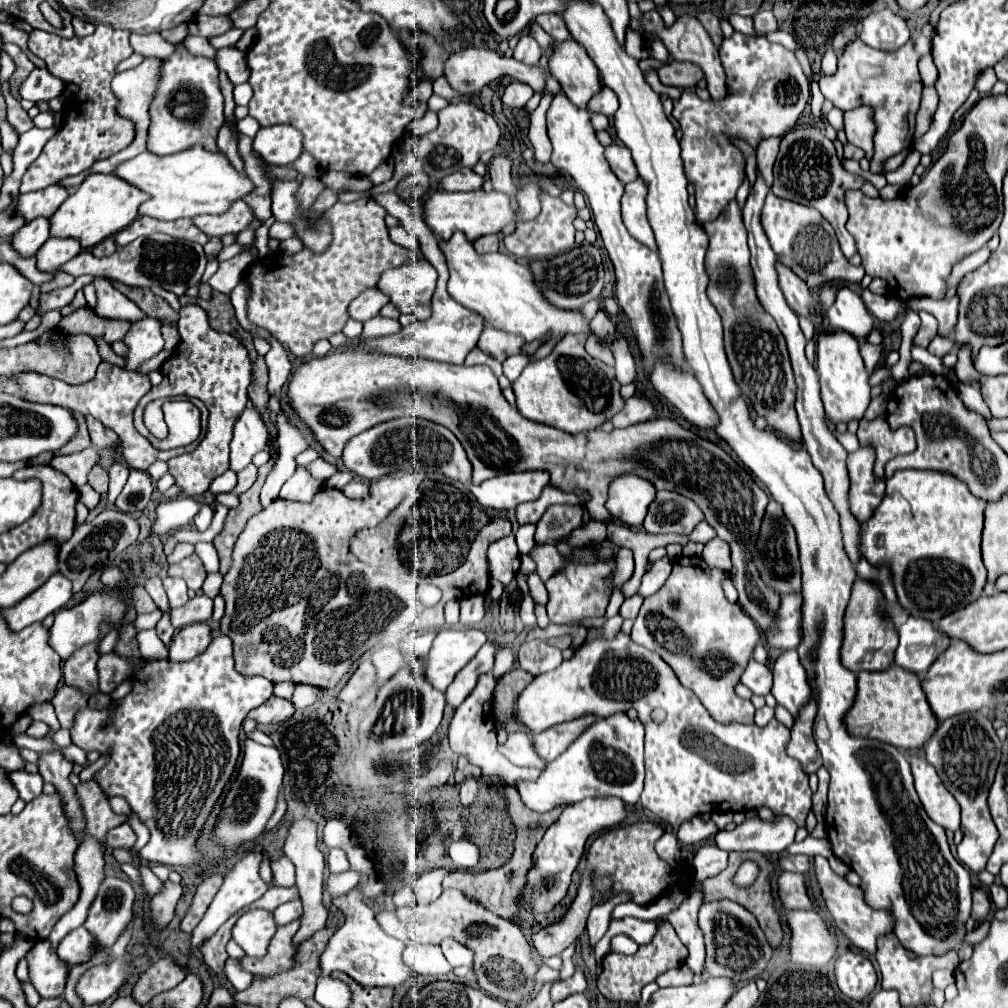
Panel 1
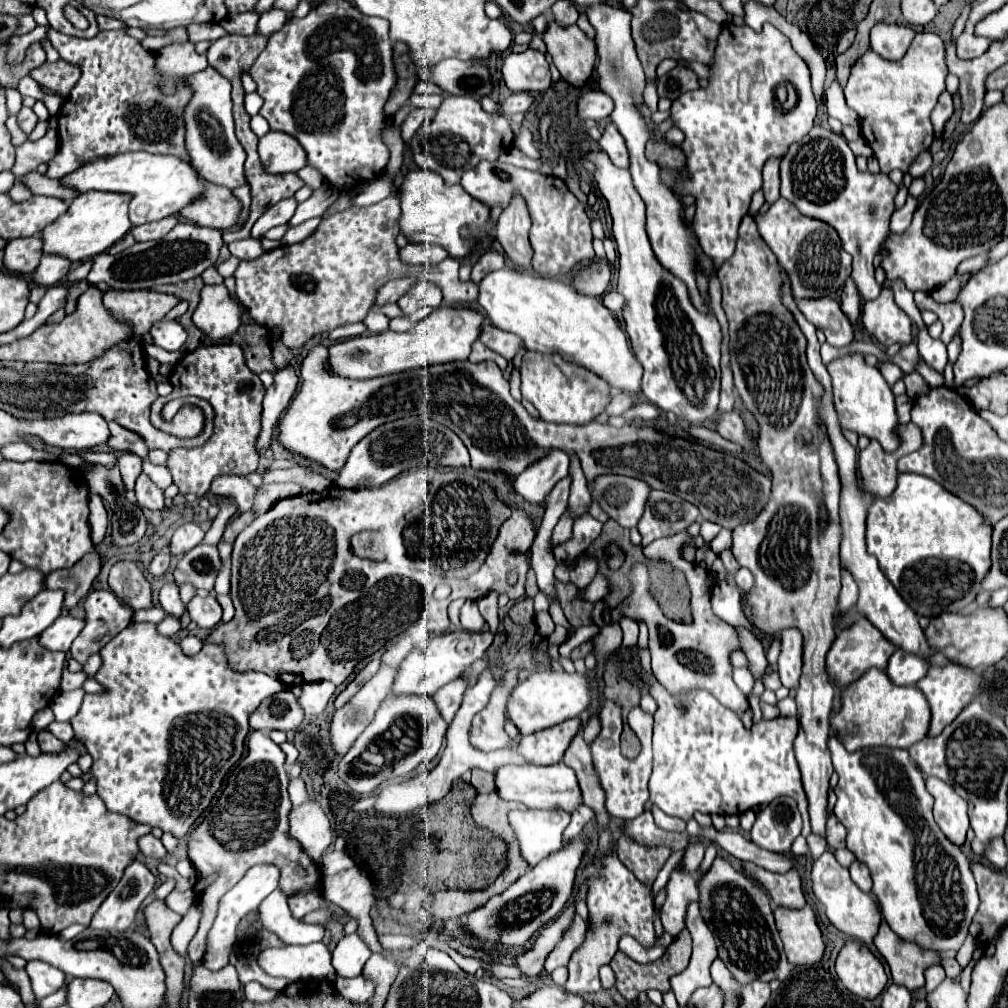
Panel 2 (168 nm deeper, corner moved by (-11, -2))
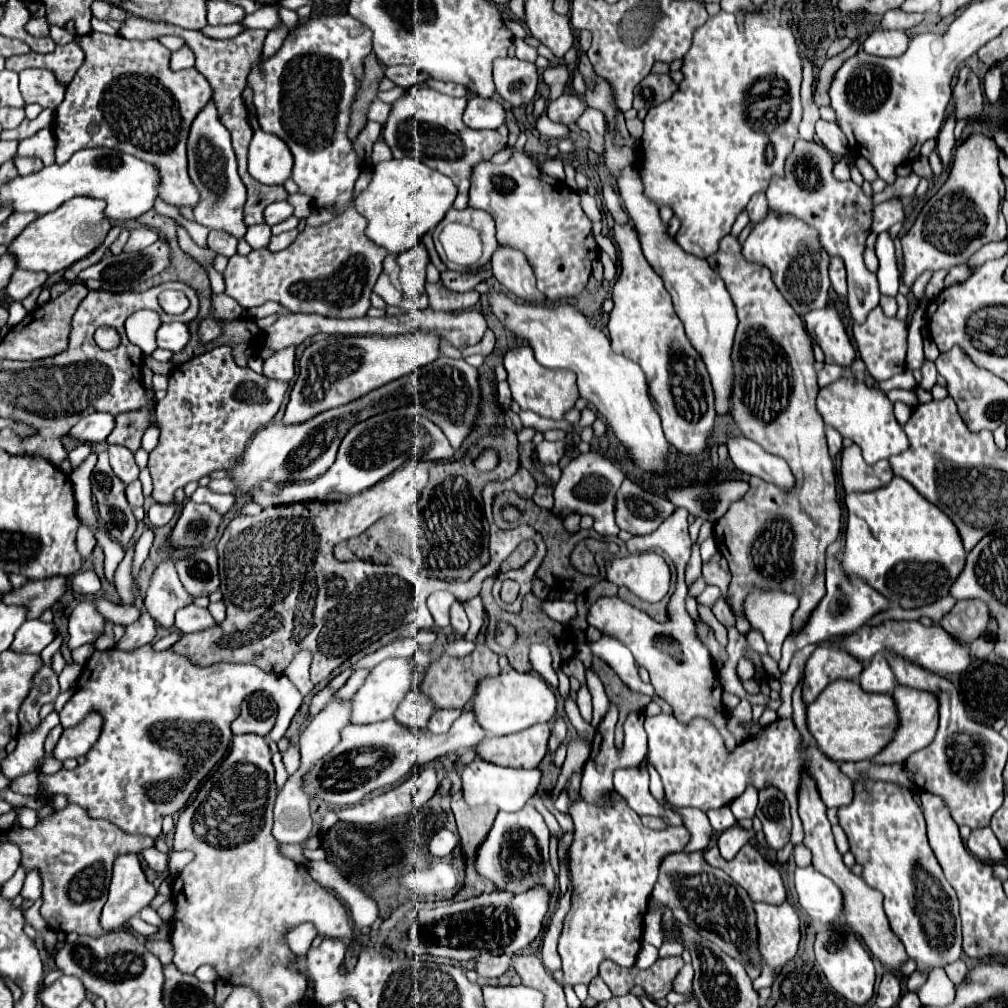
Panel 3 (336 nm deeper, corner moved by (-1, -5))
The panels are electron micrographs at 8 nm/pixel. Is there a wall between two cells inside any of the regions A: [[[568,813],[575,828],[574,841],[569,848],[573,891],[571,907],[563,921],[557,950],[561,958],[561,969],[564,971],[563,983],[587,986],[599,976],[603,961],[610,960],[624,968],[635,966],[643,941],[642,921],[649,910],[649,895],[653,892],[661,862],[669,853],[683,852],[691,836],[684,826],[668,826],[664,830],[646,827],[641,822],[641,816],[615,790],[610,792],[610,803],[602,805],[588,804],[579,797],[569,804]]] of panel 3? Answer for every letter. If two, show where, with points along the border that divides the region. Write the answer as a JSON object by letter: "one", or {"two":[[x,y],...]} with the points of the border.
{"A":"one"}

